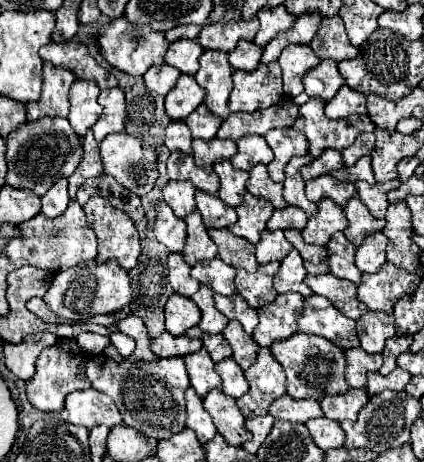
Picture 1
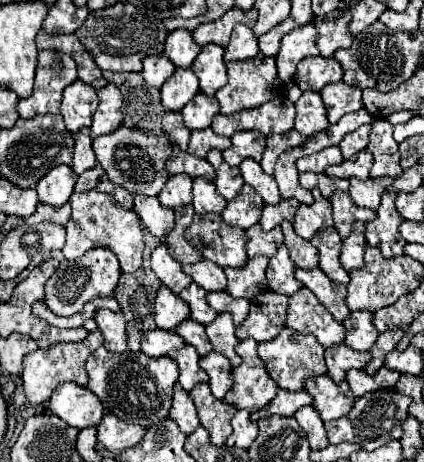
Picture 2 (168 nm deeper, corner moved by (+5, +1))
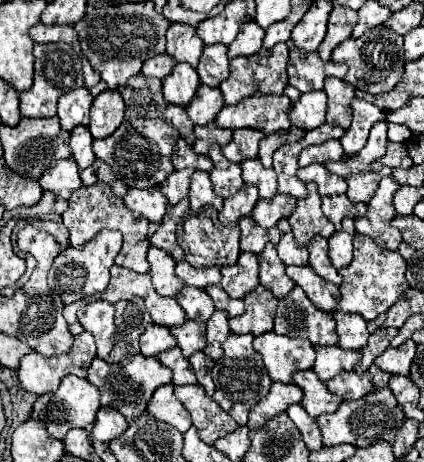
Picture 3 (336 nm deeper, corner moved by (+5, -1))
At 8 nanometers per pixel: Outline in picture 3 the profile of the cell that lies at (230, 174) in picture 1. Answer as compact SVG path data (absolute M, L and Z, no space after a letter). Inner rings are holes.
M220 146L210 148L208 158L214 162L214 170L210 172L210 180L214 184L214 192L220 198L230 198L234 196L242 186L242 176L240 176L240 164L230 164L224 160Z

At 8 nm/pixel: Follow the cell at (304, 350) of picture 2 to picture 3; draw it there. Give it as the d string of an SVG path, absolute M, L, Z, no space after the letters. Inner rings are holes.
M264 332L254 338L254 350L262 356L270 378L282 384L290 384L296 372L310 370L316 358L316 350L308 340L280 336L276 332Z

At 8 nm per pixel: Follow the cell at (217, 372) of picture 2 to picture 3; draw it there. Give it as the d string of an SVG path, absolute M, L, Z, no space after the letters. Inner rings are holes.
M196 352L194 356L190 356L190 364L194 366L194 372L198 376L198 382L204 386L206 394L212 396L214 394L214 382L212 382L212 376L210 376L210 370L214 366L214 360L210 356L206 356L204 352Z

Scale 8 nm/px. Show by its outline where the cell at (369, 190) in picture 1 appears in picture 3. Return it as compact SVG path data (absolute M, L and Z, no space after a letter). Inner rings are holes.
M368 170L368 172L362 172L362 176L350 176L350 178L346 178L346 182L348 182L346 196L352 202L356 202L356 204L358 202L368 204L370 198L374 196L374 192L376 192L378 182L380 182L382 176L384 176L384 172L372 172L372 170Z

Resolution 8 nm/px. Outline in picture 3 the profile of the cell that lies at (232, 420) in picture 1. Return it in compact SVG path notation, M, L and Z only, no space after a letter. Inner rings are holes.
M200 384L176 386L174 392L190 412L192 424L198 428L198 434L206 444L214 444L218 438L224 438L238 428L238 424L222 408L218 408L210 396L206 396Z

